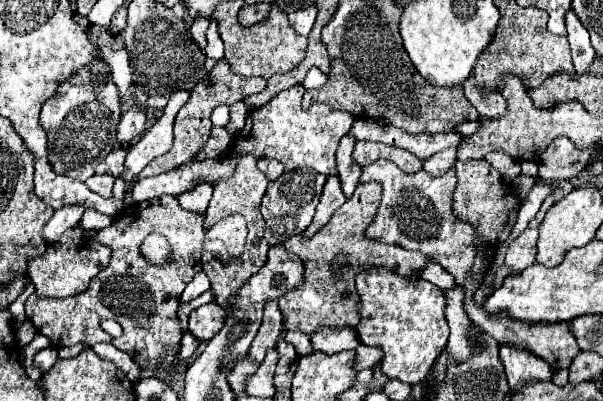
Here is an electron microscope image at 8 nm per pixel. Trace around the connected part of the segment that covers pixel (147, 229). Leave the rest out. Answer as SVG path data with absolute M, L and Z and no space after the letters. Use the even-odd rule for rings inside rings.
M158 196L122 208L114 222L98 232L98 240L112 250L112 258L110 264L90 282L88 290L64 300L40 298L32 294L26 300L26 316L34 322L40 334L52 340L54 348L74 346L78 342L86 342L88 346L94 346L96 342L114 342L114 338L100 328L104 318L112 318L124 328L124 334L116 338L116 348L134 356L132 360L142 368L154 370L162 382L168 382L178 368L178 350L184 336L176 314L178 302L186 284L200 272L204 242L222 240L230 256L240 256L246 244L248 232L244 216L226 216L212 228L204 228L204 220L206 214L184 210L178 204L178 196ZM168 242L172 244L172 258ZM142 254L150 264L144 262Z

